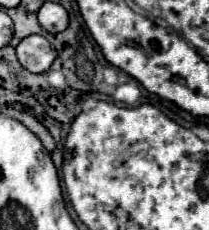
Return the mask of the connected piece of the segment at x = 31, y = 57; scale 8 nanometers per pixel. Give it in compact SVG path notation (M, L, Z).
M28 35L16 47L16 55L18 55L18 61L22 63L22 67L28 69L30 73L46 73L58 53L52 49L52 45L48 43L46 37Z

